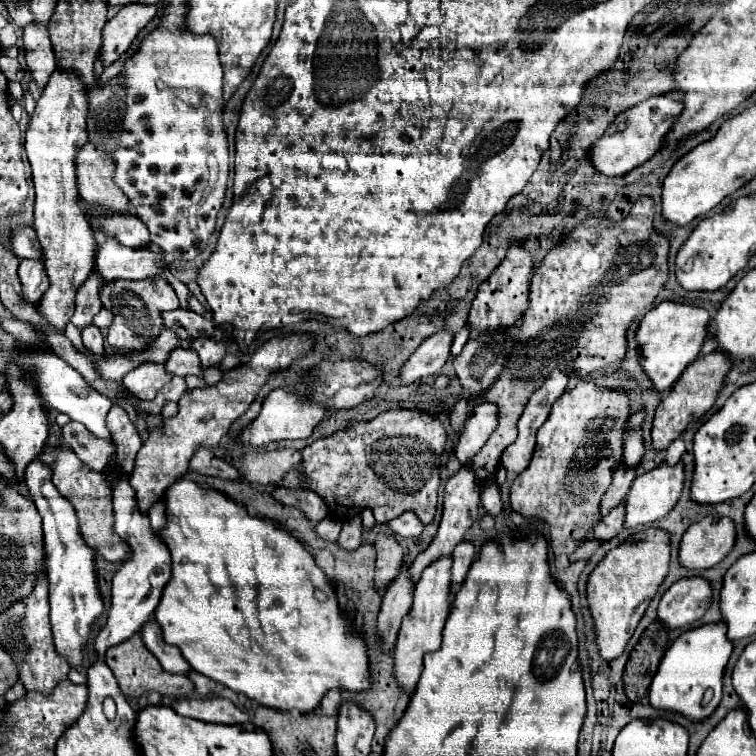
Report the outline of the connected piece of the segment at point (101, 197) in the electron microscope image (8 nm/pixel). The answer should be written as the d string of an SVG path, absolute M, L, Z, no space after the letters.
M90 141L76 157L76 187L86 205L100 205L108 209L126 211L128 197L112 181L114 161L106 153L98 153Z

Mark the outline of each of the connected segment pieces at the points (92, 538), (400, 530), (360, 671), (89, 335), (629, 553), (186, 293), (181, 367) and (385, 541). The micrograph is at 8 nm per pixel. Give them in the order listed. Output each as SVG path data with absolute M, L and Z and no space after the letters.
M46 445L42 449L42 453L38 455L38 459L46 465L50 465L52 469L52 483L54 487L60 491L62 497L66 497L74 509L76 509L76 517L78 517L78 527L82 533L82 539L86 541L88 547L92 547L94 551L98 551L106 561L124 561L130 555L130 547L112 531L112 491L104 481L102 473L96 473L92 469L88 469L78 455L72 449L66 449L64 445L58 447L50 447Z
M406 511L404 515L396 517L394 521L388 521L388 529L394 535L402 535L402 537L420 537L424 531L422 521L418 521L418 517L410 511Z
M178 479L174 483L174 487L166 489L162 501L166 505L166 525L160 531L156 531L156 535L170 549L172 577L166 583L162 599L154 611L154 621L158 621L158 625L162 629L162 639L170 645L176 645L194 671L210 677L216 683L226 685L228 689L232 689L236 693L248 695L250 699L258 701L264 707L272 707L272 709L280 709L280 711L300 709L302 713L310 713L320 705L322 697L332 687L340 687L340 689L348 689L348 691L364 691L370 687L368 657L366 657L366 645L364 645L362 635L352 629L350 621L346 619L346 613L340 611L340 605L338 605L338 599L334 593L334 585L330 585L330 579L326 579L322 569L318 569L318 565L314 563L314 557L310 557L310 553L288 531L276 527L272 521L250 515L246 511L246 507L228 499L218 489L200 487L198 483L194 483L190 479Z
M90 325L82 331L82 341L84 341L84 347L90 349L92 353L96 353L96 355L104 353L104 337L96 325Z
M648 529L638 541L626 541L606 553L588 577L586 599L588 611L594 619L594 633L600 659L612 661L622 655L630 641L636 623L644 615L648 603L656 595L660 583L668 573L670 563L670 537L662 529Z
M164 267L164 277L168 279L169 283L175 290L181 307L186 309L188 304L188 297L191 295L188 287L179 281L176 277L174 277L172 273L170 273L170 267Z
M176 347L174 351L170 351L170 355L164 363L166 371L172 375L198 375L200 373L200 369L196 367L198 357L192 357L192 355L194 355L194 351L186 351L186 349Z
M380 533L376 537L374 545L376 545L376 551L378 551L374 587L378 589L380 595L384 595L384 591L398 577L398 573L404 565L404 553L402 553L402 547L398 545L398 541L394 539L394 535Z

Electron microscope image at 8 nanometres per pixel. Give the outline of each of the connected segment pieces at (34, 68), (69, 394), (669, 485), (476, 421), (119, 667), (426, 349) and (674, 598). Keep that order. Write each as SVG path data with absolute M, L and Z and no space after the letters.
M36 23L26 25L22 35L22 45L24 45L26 69L32 75L32 81L40 89L44 89L52 71L56 69L56 57L50 45L48 25L36 25Z
M50 351L22 353L20 361L22 361L22 365L34 369L34 377L36 377L40 395L44 397L44 401L50 409L66 413L72 421L84 423L86 429L90 429L94 435L98 435L102 439L110 439L110 433L106 429L106 415L108 415L108 409L112 407L112 401L106 395L98 393L74 367L66 365L66 361L62 361L60 357L56 357Z
M662 463L660 467L638 475L628 491L626 497L626 527L636 527L636 525L646 525L646 523L654 523L662 517L666 517L666 513L670 513L670 509L678 503L680 493L684 487L684 467L682 463L670 467L666 463Z
M484 403L484 405L476 405L474 415L468 419L460 441L458 441L458 449L456 449L456 457L460 459L462 465L470 465L470 459L482 449L482 445L486 443L486 439L490 437L490 433L496 427L498 421L498 409L492 403Z
M134 633L130 639L110 647L106 651L106 665L112 669L112 673L116 675L118 683L120 683L120 689L126 697L134 697L138 699L144 691L158 691L162 695L170 695L170 697L188 697L192 691L194 691L194 683L184 677L184 675L172 675L172 673L166 673L158 659L146 649L146 645L142 643L142 637L140 633Z
M436 333L422 341L422 345L412 353L412 357L400 369L400 385L410 385L414 381L440 375L442 365L450 357L452 335L450 333Z
M684 577L670 585L658 605L658 621L668 629L680 629L698 621L710 607L712 587L702 577Z

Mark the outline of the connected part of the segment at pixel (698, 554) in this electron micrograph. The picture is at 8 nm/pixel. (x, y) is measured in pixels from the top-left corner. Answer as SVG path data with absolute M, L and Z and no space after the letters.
M704 517L688 527L680 541L678 563L684 569L710 569L718 565L736 541L736 529L728 517Z

